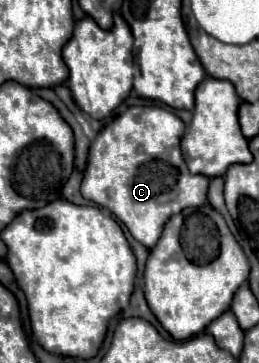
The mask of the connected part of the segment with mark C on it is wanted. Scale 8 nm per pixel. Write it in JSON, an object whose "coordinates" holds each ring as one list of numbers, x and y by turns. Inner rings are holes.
{"coordinates":[[132,106,122,116,112,120,106,128,102,128,96,136,96,140,90,146,88,166,84,170,82,180,82,196,106,210,110,210,128,232,146,248,154,248,164,224,170,216,182,212,184,208,194,208,206,204,206,192,208,192,208,178,200,174,190,174,182,152,180,152,180,140,184,136,184,122,170,110,160,106]]}

